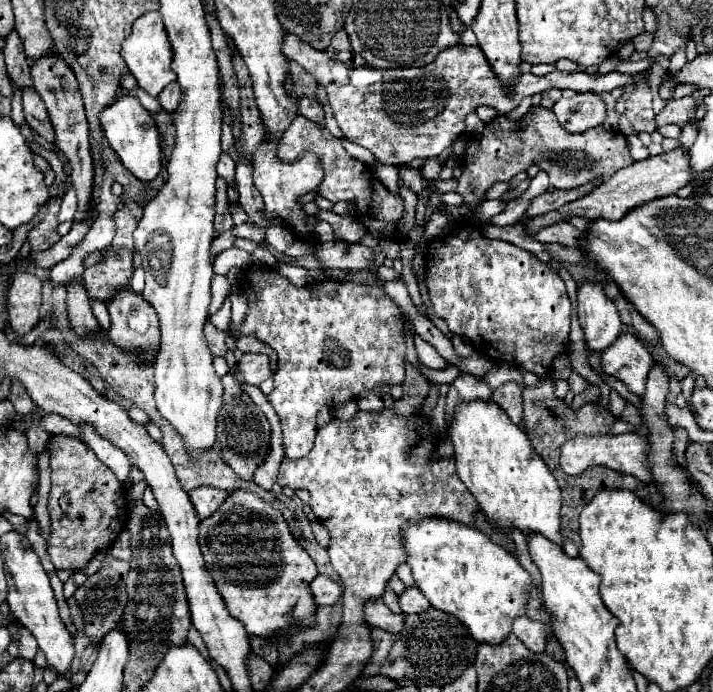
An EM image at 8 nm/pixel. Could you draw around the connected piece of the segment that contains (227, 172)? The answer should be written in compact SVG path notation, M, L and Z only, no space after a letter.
M222 153L220 155L216 170L219 176L225 178L228 186L233 184L235 177L235 163L228 154Z

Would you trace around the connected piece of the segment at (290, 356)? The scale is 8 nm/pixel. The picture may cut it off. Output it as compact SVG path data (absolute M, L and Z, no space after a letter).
M249 268L243 274L243 292L249 300L247 318L239 336L253 334L269 344L279 356L279 368L273 376L275 390L267 396L283 426L283 448L291 460L303 458L313 448L315 416L323 406L343 406L361 398L365 392L381 394L383 386L401 386L405 380L405 334L399 306L375 284L353 284L339 280L321 280L303 288L291 284L285 276Z

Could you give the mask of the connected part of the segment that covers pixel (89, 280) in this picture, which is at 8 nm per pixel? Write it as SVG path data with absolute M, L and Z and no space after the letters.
M105 248L103 262L83 272L83 284L93 300L107 302L117 290L127 288L133 274L133 252Z

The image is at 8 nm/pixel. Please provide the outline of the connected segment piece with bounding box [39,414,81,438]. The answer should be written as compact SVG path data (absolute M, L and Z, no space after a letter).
M43 414L41 418L39 418L39 424L49 432L49 434L75 434L77 438L81 438L79 436L79 430L75 428L75 424L71 422L71 420L65 420L63 416L57 416L57 414Z

